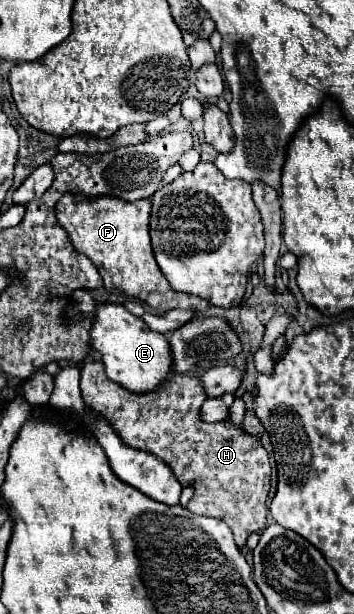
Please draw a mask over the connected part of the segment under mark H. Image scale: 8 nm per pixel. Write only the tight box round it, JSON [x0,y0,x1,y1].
[80,360,272,548]

